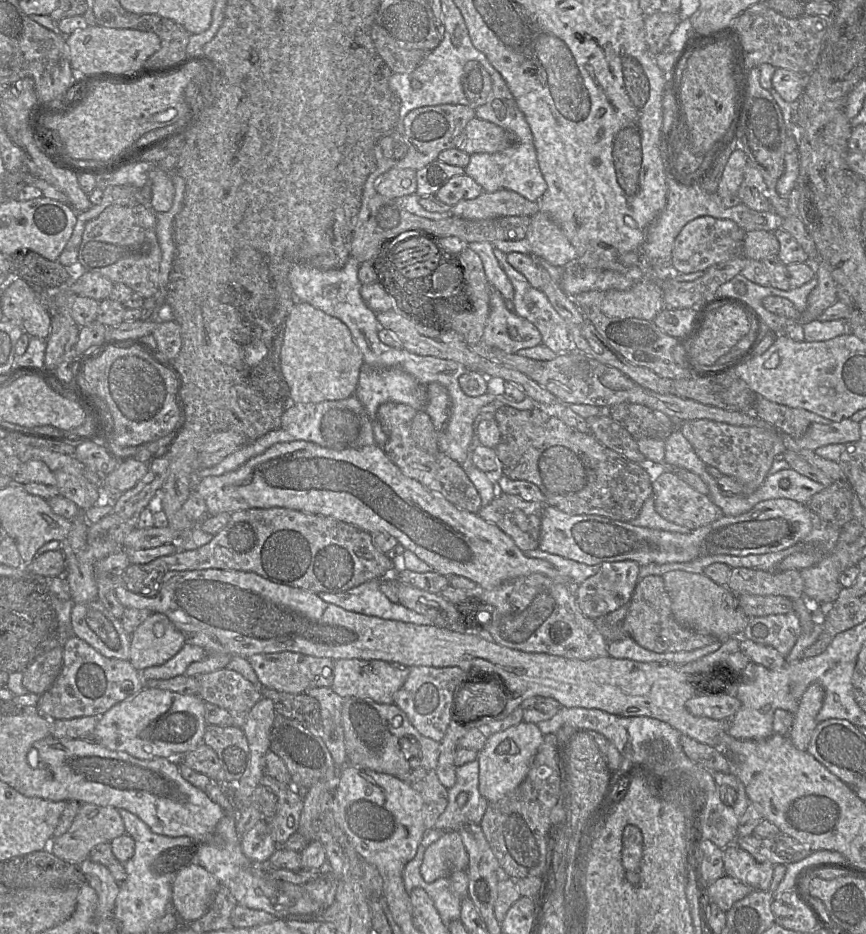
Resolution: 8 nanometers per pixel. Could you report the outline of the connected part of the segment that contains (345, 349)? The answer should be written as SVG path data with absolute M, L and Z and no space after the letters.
M296 302L284 323L284 341L280 351L280 372L289 387L290 403L341 401L355 395L363 365L363 354L349 328L340 319L309 303Z

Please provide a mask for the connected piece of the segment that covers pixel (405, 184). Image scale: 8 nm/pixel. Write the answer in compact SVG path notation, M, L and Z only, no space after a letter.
M391 168L375 181L376 191L388 198L416 193L416 170L411 168Z

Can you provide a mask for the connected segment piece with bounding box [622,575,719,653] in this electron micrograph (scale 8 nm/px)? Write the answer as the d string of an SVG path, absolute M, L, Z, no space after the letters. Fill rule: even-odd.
M657 575L644 577L637 582L622 626L639 646L656 653L691 651L719 641L711 635L686 628L675 620L671 611L671 599L662 577Z

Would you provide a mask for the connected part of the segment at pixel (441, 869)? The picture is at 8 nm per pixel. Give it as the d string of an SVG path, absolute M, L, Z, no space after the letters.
M447 830L426 849L420 872L426 882L433 882L466 870L467 865L468 855L460 834L455 830Z

